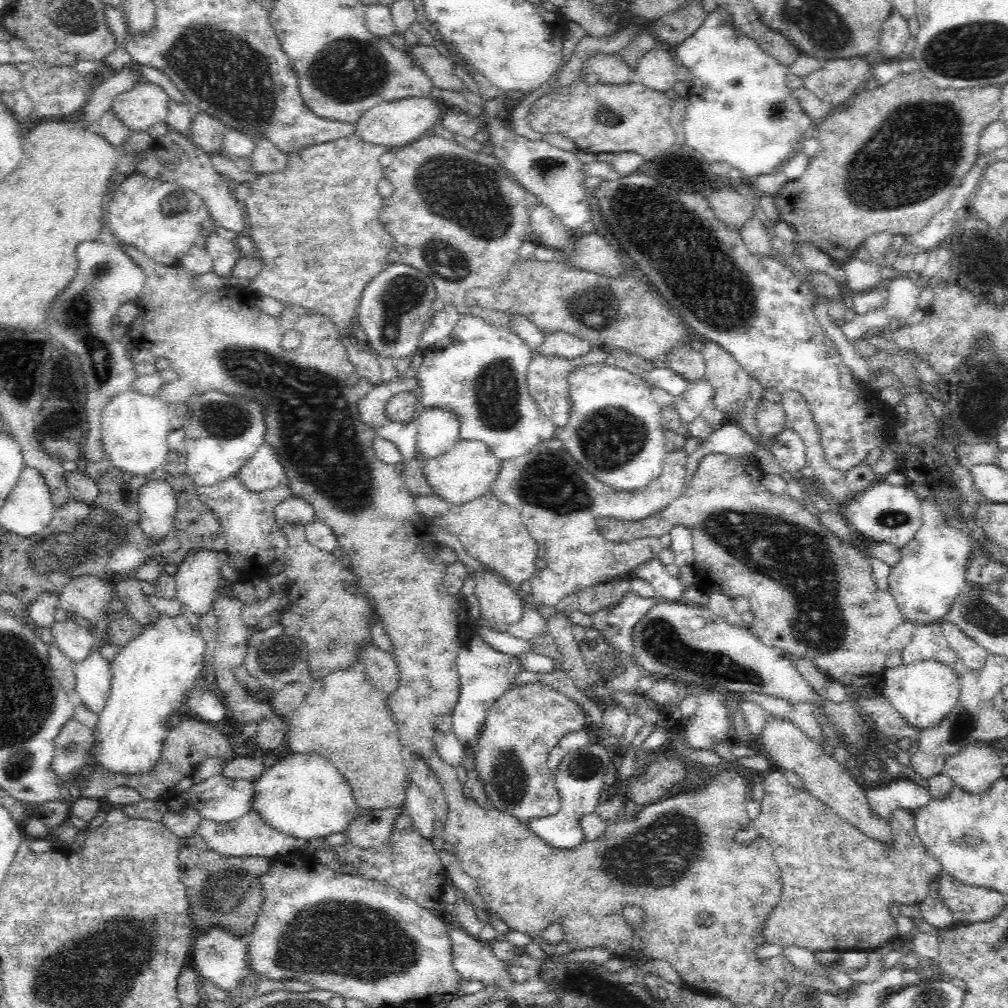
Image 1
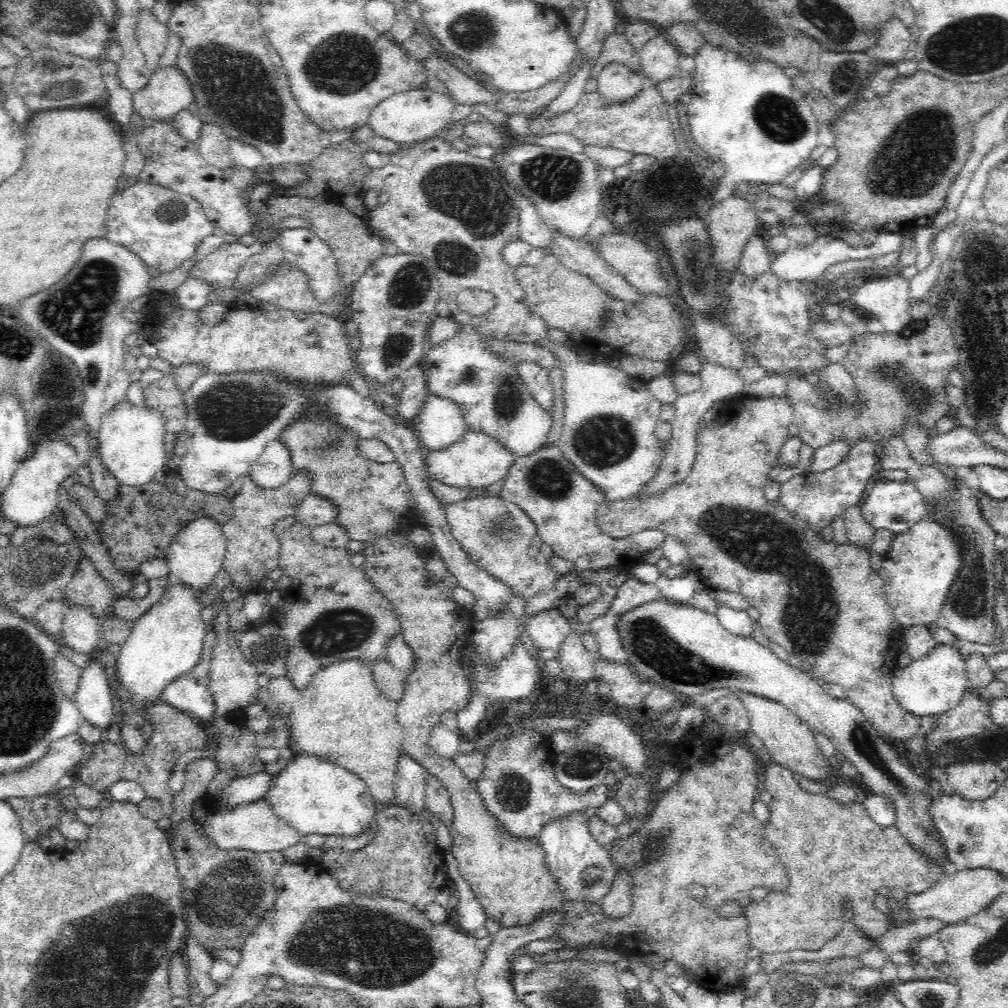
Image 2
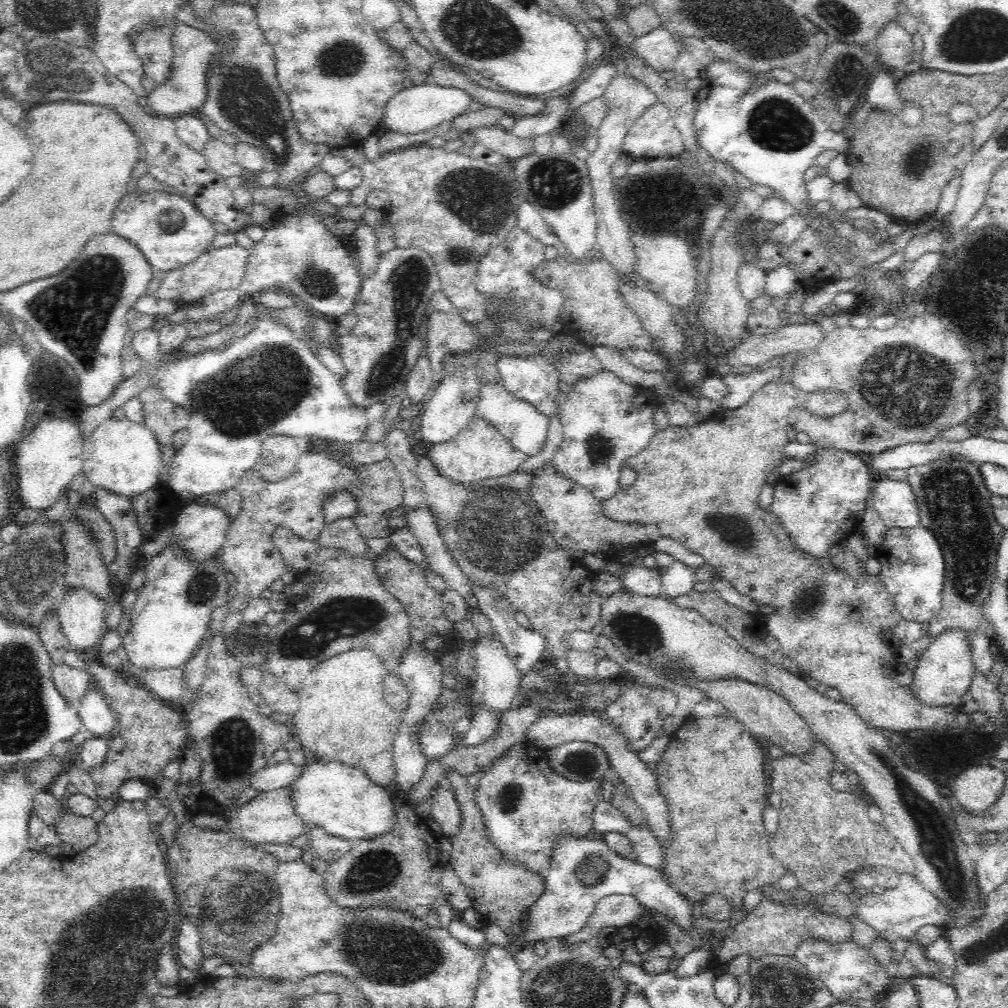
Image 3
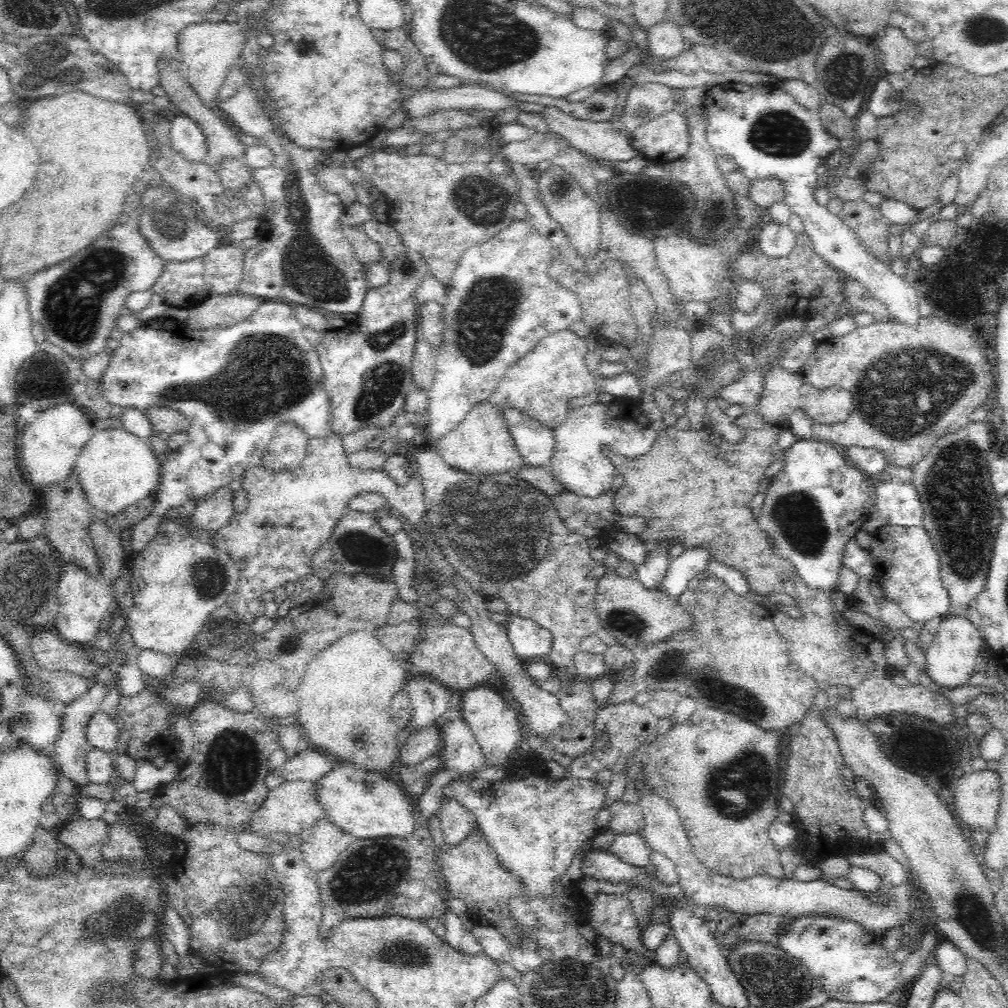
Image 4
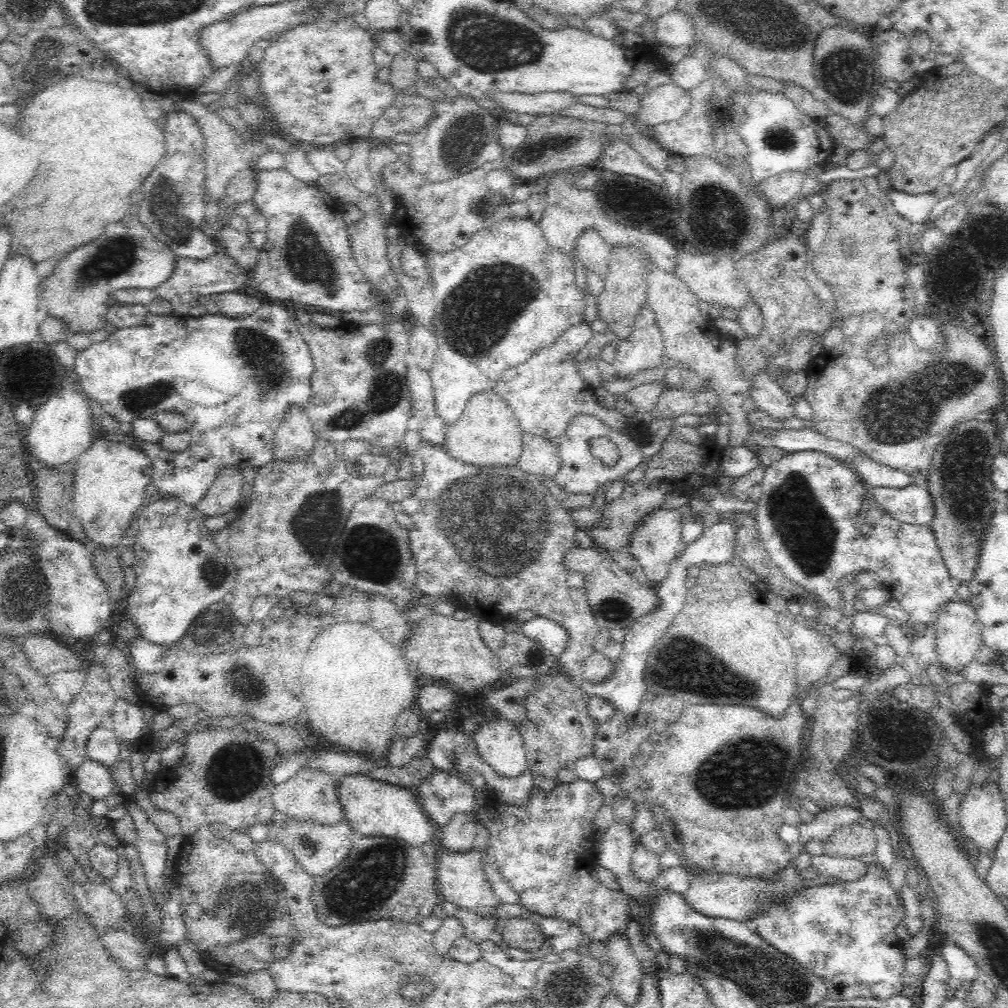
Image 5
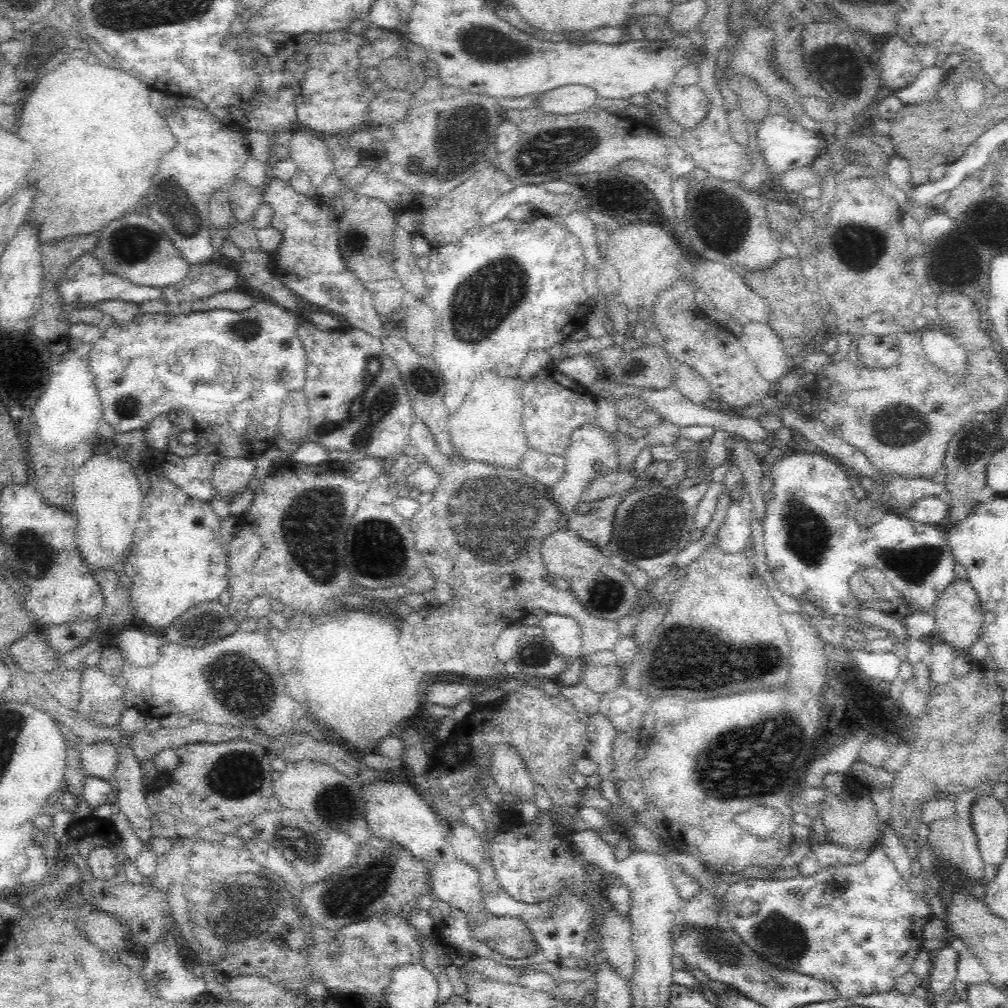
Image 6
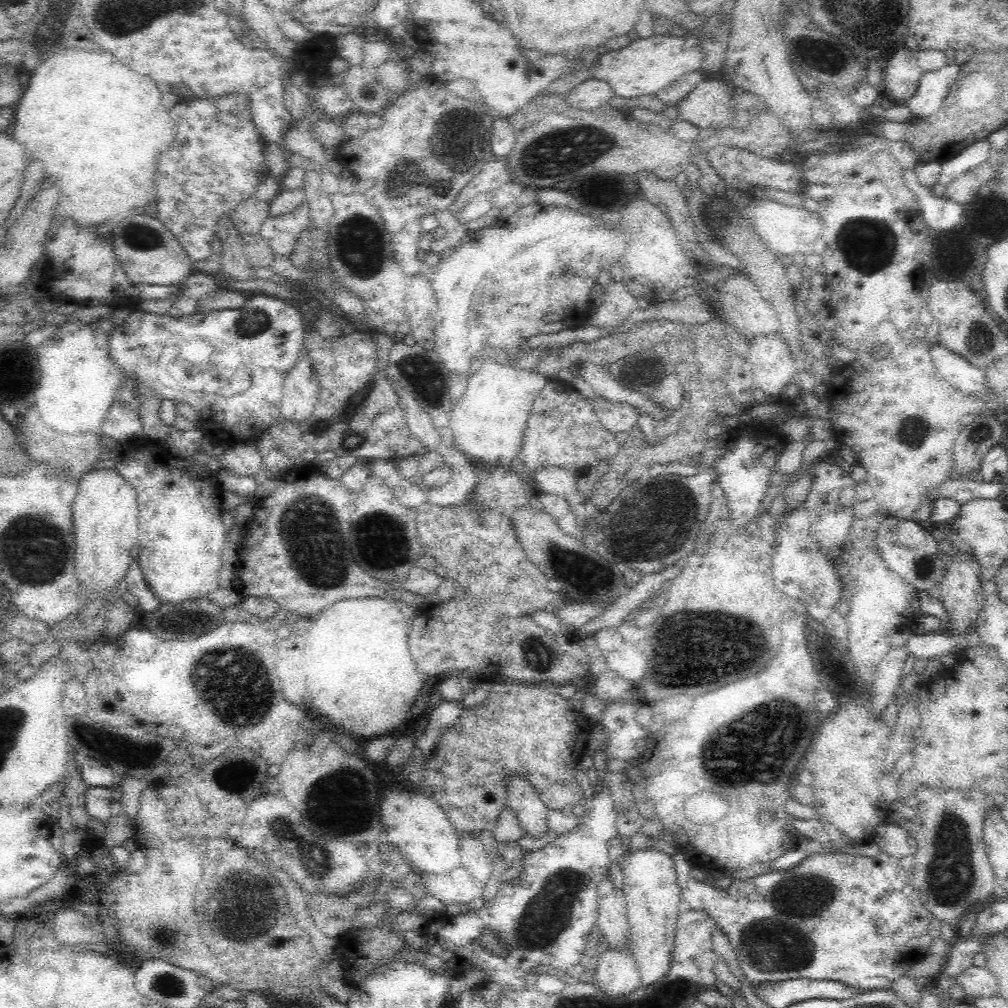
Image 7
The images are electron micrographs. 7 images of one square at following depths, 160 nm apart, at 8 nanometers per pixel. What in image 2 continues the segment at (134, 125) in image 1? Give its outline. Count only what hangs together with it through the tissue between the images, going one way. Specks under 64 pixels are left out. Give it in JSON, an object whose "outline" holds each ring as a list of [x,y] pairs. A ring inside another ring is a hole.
{"outline":[[[166,65],[155,70],[148,84],[134,93],[134,110],[142,118],[170,121],[181,110],[194,104],[191,82],[178,65]]]}

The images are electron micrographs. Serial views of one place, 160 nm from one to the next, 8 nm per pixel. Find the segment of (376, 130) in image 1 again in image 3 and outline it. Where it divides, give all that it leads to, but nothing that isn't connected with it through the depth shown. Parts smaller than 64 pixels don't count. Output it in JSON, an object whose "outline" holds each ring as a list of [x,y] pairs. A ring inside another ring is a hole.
{"outline":[[[429,81],[411,88],[403,88],[398,94],[395,94],[386,105],[383,123],[394,132],[404,134],[426,132],[426,130],[440,126],[443,122],[452,120],[454,116],[468,111],[473,102],[475,102],[475,97],[470,96],[465,90],[440,86]]]}

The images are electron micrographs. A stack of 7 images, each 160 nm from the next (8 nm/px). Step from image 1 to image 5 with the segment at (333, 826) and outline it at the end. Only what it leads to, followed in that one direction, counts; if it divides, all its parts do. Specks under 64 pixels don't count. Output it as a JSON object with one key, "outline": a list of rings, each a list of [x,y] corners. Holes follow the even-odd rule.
{"outline":[[[359,774],[344,777],[340,782],[338,793],[347,818],[346,822],[351,825],[357,836],[402,839],[415,848],[439,842],[440,829],[429,821],[410,789]]]}

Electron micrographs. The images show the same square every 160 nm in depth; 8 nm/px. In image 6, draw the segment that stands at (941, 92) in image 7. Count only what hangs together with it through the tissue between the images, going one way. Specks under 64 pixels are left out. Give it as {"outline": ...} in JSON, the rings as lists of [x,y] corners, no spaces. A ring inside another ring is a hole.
{"outline":[[[943,66],[923,68],[916,80],[909,87],[897,90],[894,94],[905,105],[923,105],[923,102],[933,101],[946,80],[946,72]]]}

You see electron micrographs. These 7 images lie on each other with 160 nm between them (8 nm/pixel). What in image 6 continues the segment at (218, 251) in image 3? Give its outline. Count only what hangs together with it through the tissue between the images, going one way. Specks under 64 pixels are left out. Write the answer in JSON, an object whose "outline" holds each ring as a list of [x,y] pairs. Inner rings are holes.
{"outline":[[[213,262],[190,265],[188,276],[182,282],[163,289],[162,302],[168,307],[166,312],[172,315],[190,314],[194,311],[194,302],[232,291],[238,276],[234,270]]]}

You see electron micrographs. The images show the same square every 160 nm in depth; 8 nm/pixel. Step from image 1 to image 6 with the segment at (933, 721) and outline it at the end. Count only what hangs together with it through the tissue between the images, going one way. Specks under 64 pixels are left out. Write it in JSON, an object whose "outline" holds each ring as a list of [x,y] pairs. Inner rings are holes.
{"outline":[[[955,577],[946,586],[946,590],[942,590],[931,613],[935,618],[936,639],[948,642],[956,648],[968,649],[979,638],[983,612],[978,593],[968,579]]]}

